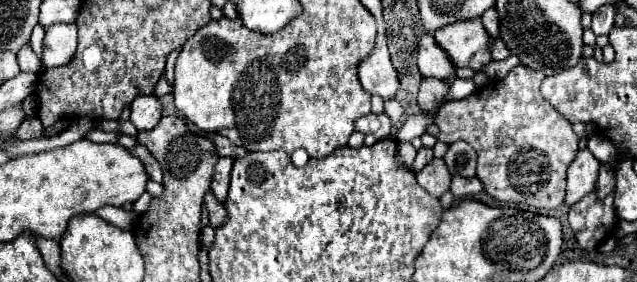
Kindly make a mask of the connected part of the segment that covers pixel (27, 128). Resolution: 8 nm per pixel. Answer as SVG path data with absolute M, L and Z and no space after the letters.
M25 118L17 130L19 140L35 140L35 138L43 138L43 136L45 136L45 128L43 128L43 124L39 124L37 118Z

